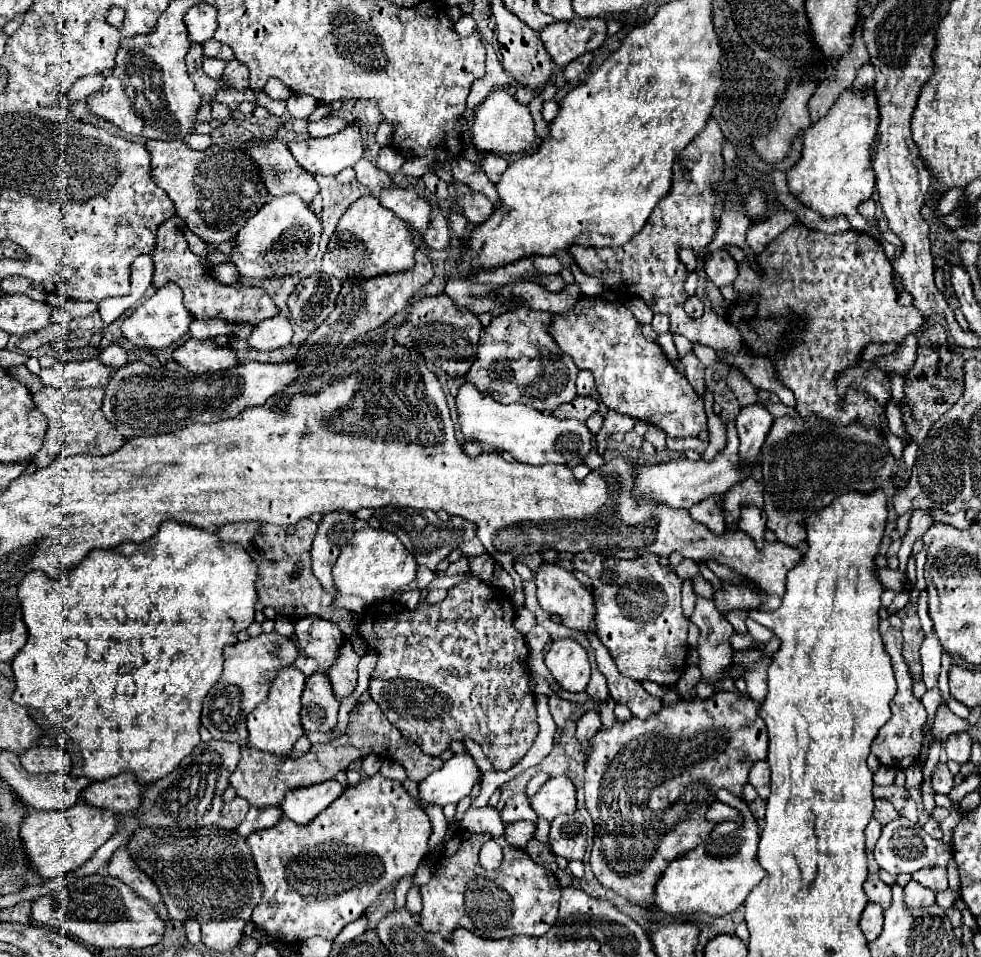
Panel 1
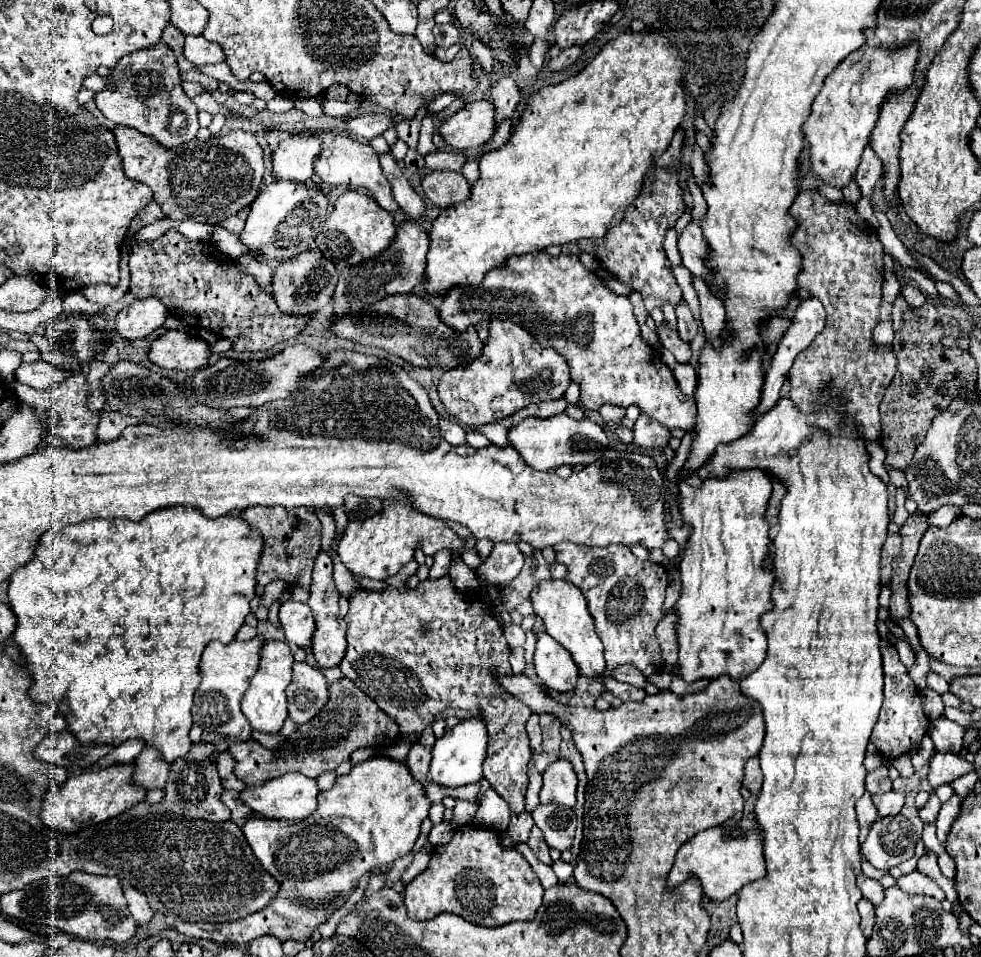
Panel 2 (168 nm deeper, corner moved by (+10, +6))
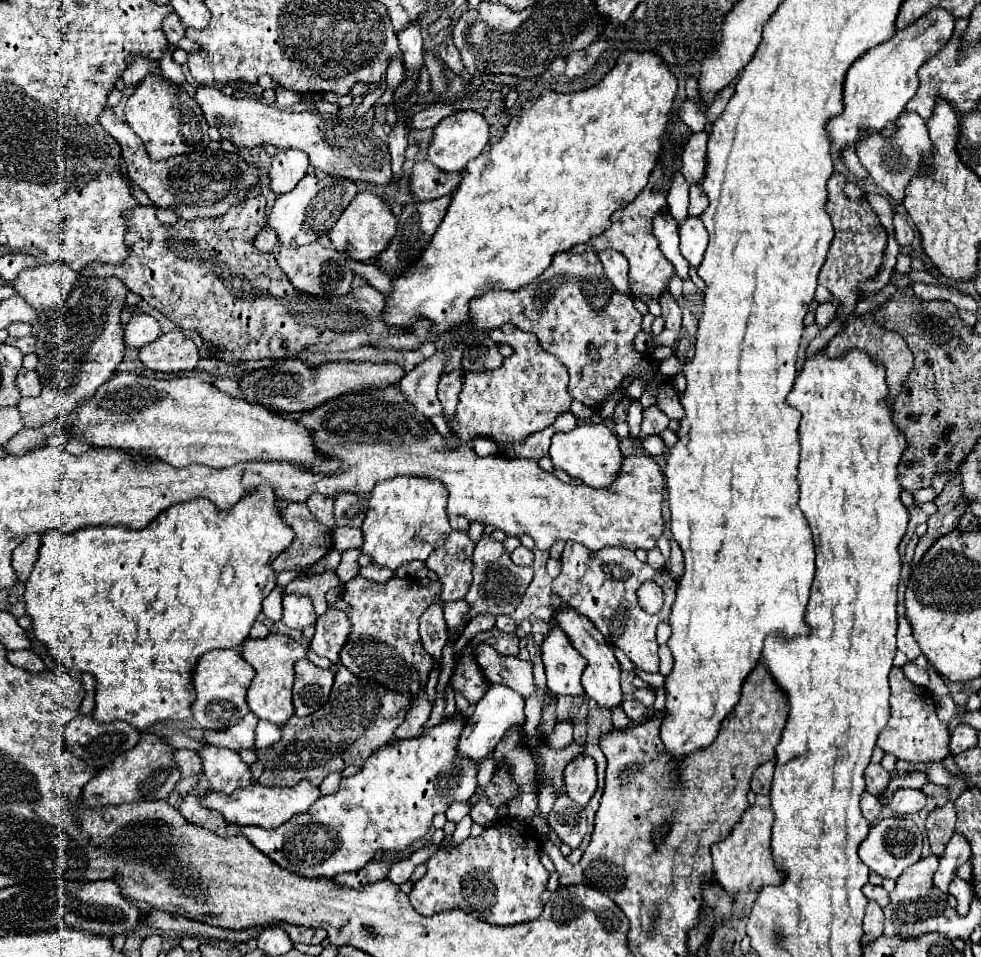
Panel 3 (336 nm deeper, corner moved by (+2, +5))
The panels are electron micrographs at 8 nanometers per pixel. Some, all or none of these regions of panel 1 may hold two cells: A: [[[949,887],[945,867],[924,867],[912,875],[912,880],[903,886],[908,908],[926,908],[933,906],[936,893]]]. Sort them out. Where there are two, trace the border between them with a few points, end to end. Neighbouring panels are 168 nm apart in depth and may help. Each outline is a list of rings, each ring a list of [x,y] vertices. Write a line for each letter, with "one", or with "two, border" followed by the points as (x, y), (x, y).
A: two, border (912, 880), (925, 886), (937, 891)

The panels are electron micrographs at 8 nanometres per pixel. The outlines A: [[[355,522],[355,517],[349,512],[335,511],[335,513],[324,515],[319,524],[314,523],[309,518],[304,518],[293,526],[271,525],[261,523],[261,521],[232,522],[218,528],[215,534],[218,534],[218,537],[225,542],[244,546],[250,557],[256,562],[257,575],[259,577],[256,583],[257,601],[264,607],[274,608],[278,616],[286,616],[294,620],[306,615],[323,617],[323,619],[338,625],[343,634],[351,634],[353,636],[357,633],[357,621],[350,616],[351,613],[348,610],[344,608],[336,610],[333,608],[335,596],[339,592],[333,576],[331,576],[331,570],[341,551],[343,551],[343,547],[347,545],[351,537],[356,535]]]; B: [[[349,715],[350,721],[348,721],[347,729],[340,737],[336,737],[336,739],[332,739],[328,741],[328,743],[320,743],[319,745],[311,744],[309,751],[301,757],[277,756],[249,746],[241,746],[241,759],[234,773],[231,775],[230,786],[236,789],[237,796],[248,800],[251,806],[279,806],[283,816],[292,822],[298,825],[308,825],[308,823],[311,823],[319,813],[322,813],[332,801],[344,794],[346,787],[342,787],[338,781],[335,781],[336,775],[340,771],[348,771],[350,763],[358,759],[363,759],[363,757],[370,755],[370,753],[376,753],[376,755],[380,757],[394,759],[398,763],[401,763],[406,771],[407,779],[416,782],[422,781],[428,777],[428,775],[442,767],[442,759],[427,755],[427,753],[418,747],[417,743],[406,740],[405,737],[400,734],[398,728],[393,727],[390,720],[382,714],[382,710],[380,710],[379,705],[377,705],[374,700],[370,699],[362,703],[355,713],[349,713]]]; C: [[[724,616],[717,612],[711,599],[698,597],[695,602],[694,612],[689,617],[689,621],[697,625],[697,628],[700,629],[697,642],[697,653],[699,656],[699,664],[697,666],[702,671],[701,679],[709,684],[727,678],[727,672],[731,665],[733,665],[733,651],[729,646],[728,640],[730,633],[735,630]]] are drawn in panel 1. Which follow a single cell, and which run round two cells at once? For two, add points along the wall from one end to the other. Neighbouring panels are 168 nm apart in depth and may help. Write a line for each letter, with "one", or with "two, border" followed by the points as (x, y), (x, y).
A: two, border (318, 524), (310, 549), (311, 571), (319, 584), (334, 596)
B: two, border (334, 779), (292, 788), (284, 795), (279, 806)
C: one

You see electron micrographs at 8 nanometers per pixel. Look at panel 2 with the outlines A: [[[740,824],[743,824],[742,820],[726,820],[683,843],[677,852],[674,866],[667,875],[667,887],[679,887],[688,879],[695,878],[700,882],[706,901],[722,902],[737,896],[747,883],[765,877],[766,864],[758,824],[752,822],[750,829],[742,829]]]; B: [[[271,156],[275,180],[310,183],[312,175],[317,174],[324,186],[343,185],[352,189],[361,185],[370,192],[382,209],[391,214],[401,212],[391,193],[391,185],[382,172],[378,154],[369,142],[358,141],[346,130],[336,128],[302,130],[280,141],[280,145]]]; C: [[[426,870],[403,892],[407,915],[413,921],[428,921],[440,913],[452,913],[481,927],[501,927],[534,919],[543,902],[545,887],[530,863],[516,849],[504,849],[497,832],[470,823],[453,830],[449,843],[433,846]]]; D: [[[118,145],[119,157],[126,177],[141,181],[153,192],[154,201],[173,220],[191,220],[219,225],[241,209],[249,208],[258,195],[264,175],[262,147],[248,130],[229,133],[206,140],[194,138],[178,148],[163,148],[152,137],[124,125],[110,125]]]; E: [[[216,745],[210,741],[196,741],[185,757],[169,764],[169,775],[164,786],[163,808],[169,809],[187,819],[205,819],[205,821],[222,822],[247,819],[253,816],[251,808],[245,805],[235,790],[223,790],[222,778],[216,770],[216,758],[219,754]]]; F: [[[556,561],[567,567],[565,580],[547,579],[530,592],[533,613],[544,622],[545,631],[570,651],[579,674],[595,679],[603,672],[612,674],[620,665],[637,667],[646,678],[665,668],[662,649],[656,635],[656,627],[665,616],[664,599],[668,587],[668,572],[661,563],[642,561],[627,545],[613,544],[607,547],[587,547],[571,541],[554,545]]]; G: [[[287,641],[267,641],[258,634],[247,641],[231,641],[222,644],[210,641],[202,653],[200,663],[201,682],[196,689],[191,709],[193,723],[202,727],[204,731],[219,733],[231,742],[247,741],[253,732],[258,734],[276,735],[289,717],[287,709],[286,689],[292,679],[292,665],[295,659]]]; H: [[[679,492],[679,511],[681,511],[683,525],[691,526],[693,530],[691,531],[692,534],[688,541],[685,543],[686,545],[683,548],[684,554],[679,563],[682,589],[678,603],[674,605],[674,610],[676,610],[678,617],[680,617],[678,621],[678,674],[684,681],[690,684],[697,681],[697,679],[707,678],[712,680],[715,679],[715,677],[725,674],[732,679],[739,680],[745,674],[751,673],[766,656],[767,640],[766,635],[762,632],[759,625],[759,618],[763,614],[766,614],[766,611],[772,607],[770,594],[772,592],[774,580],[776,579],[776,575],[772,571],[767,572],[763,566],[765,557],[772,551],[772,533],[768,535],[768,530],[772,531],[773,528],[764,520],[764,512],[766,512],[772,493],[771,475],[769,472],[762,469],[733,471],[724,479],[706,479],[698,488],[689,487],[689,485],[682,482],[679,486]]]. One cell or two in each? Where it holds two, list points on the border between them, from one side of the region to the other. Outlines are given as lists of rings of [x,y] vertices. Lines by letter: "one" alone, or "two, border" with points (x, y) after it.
A: one
B: two, border (312, 131), (322, 141), (321, 149), (313, 162), (313, 171), (315, 173)
C: one
D: one
E: two, border (223, 790), (220, 800), (230, 812), (230, 819)
F: two, border (564, 580), (575, 584), (586, 600), (595, 633), (602, 644), (605, 671)
G: two, border (266, 640), (259, 653), (257, 669), (240, 702), (241, 713), (252, 732)
H: one

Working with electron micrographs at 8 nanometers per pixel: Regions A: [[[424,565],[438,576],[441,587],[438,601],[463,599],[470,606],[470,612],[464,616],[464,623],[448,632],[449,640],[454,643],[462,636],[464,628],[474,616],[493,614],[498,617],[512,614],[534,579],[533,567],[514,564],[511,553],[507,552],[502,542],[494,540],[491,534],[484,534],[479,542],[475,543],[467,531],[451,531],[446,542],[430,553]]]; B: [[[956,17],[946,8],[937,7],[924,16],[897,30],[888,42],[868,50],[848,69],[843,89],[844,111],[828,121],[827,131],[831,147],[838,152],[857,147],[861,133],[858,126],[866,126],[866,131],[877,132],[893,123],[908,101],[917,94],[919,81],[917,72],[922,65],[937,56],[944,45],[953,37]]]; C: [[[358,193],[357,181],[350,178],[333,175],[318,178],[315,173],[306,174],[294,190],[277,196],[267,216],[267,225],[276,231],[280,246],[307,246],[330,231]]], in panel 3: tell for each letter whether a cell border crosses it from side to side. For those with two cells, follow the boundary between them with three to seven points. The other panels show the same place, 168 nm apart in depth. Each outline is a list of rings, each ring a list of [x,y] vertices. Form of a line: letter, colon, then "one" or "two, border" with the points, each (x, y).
A: two, border (476, 543), (471, 556), (471, 581), (463, 599)
B: one
C: one

